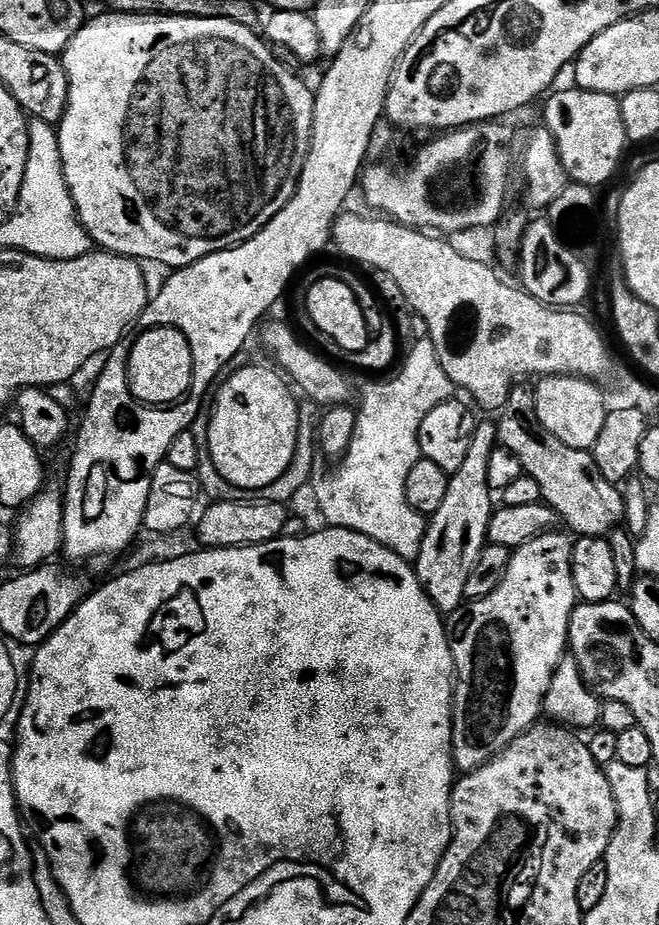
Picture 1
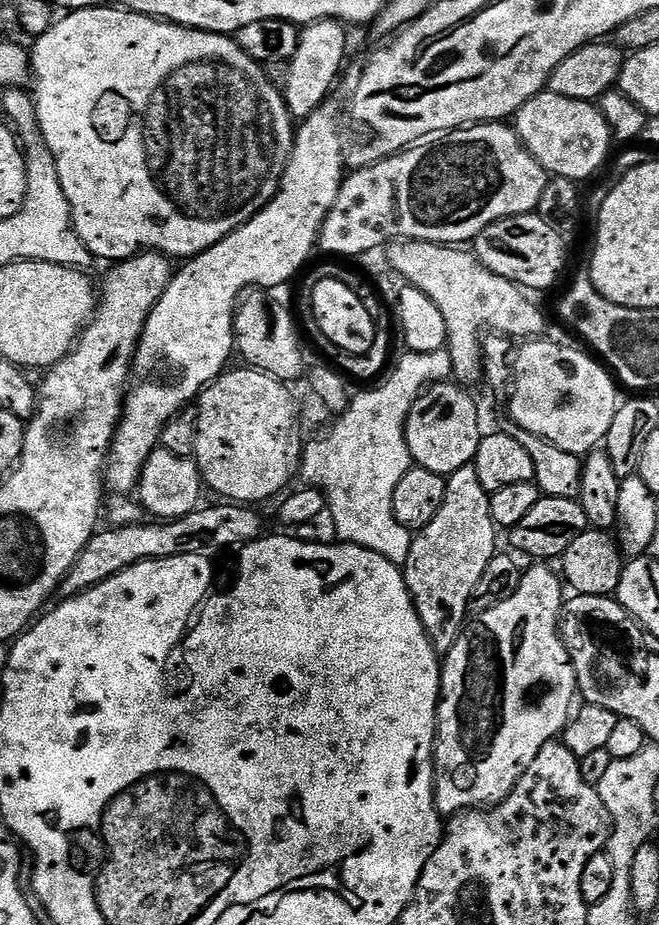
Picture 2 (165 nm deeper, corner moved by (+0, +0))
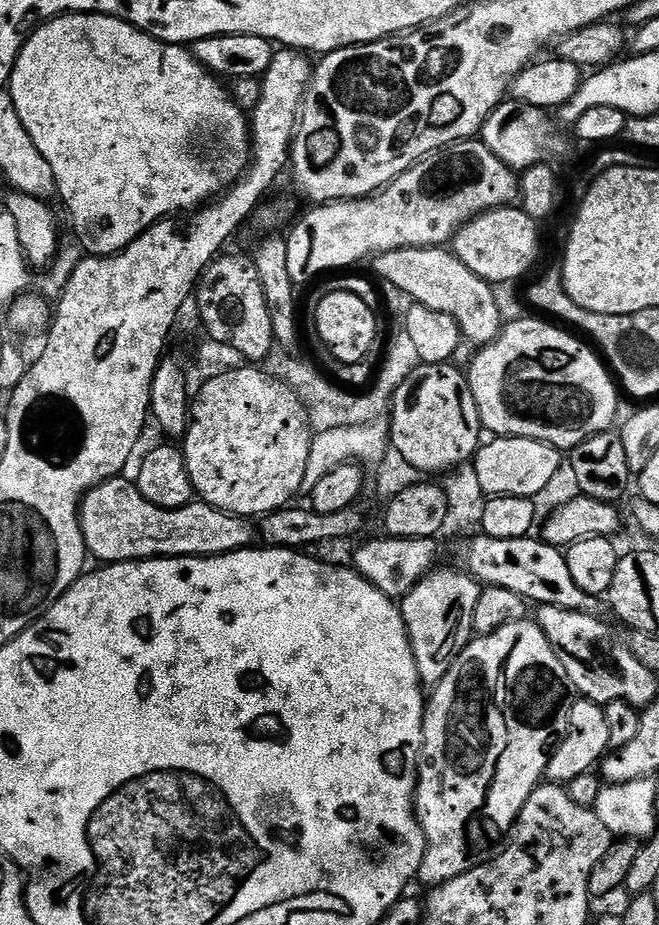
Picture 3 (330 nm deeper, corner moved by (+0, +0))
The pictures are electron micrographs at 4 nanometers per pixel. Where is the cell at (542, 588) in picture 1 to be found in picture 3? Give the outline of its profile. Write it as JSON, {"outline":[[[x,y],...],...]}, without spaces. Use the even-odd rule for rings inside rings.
{"outline":[[[535,619],[510,622],[494,630],[494,634],[476,636],[458,654],[446,678],[431,689],[424,709],[424,745],[420,748],[414,797],[426,845],[419,883],[445,884],[474,870],[493,855],[497,845],[515,828],[530,794],[545,779],[548,757],[568,728],[573,699],[570,674],[566,674],[566,666],[562,666]]]}

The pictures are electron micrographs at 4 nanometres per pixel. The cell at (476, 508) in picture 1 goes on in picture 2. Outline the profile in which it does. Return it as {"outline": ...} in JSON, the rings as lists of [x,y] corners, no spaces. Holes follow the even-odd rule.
{"outline":[[[475,463],[452,473],[447,482],[442,510],[434,514],[430,526],[413,535],[410,554],[402,565],[418,618],[440,654],[446,654],[454,642],[458,642],[470,616],[468,603],[474,586],[478,586],[478,578],[482,578],[486,566],[490,566],[490,558],[498,554],[498,529],[490,514],[490,494],[482,482],[478,482]]]}

